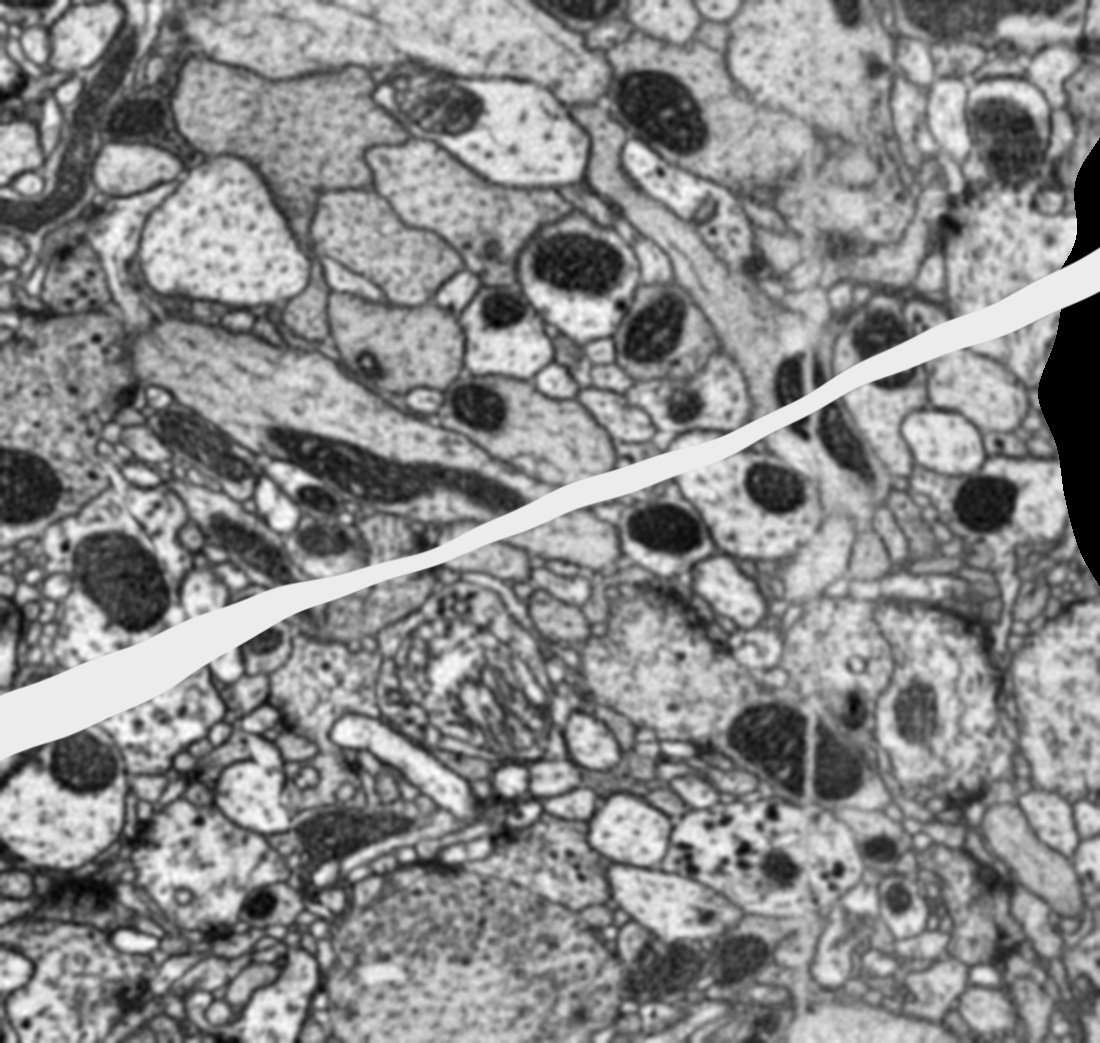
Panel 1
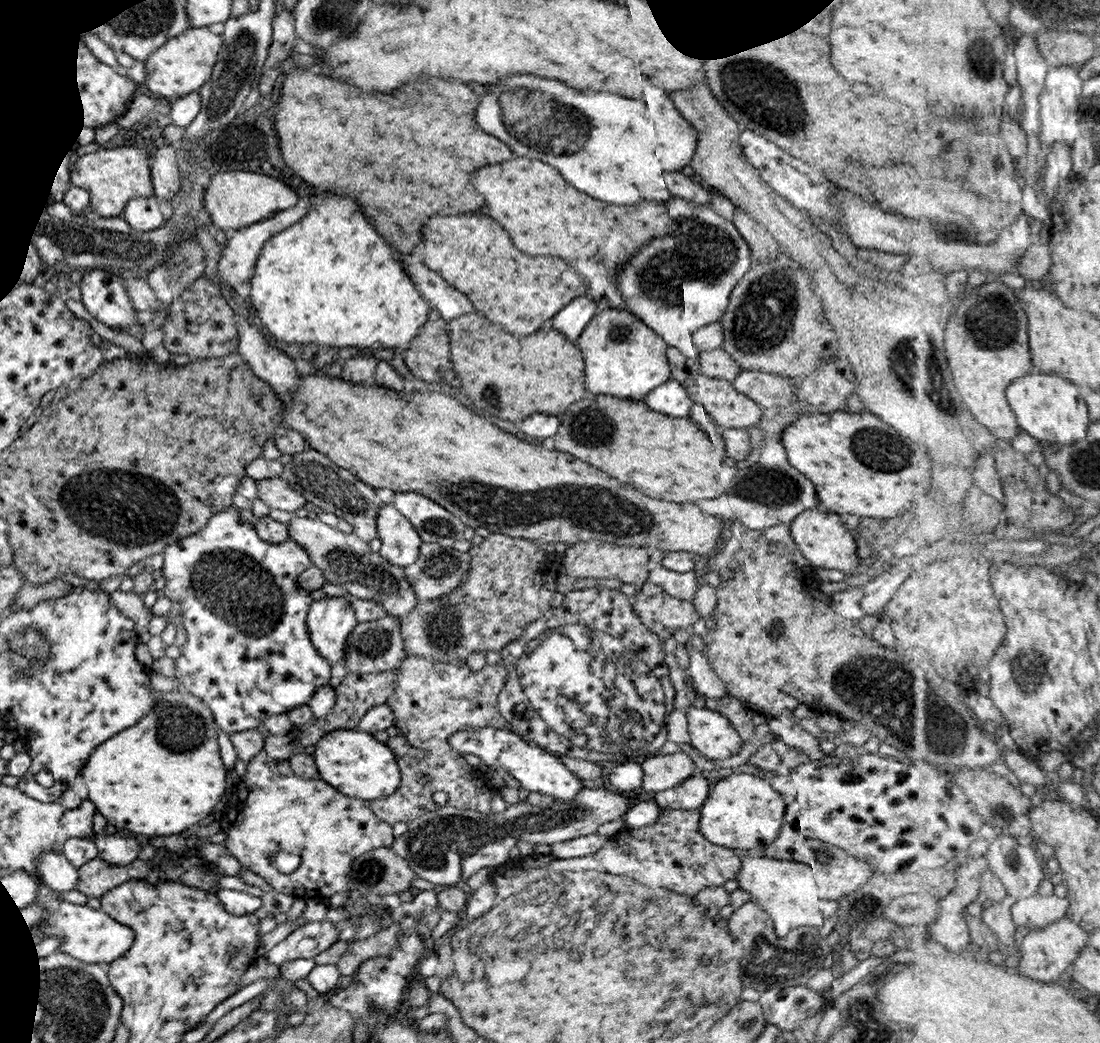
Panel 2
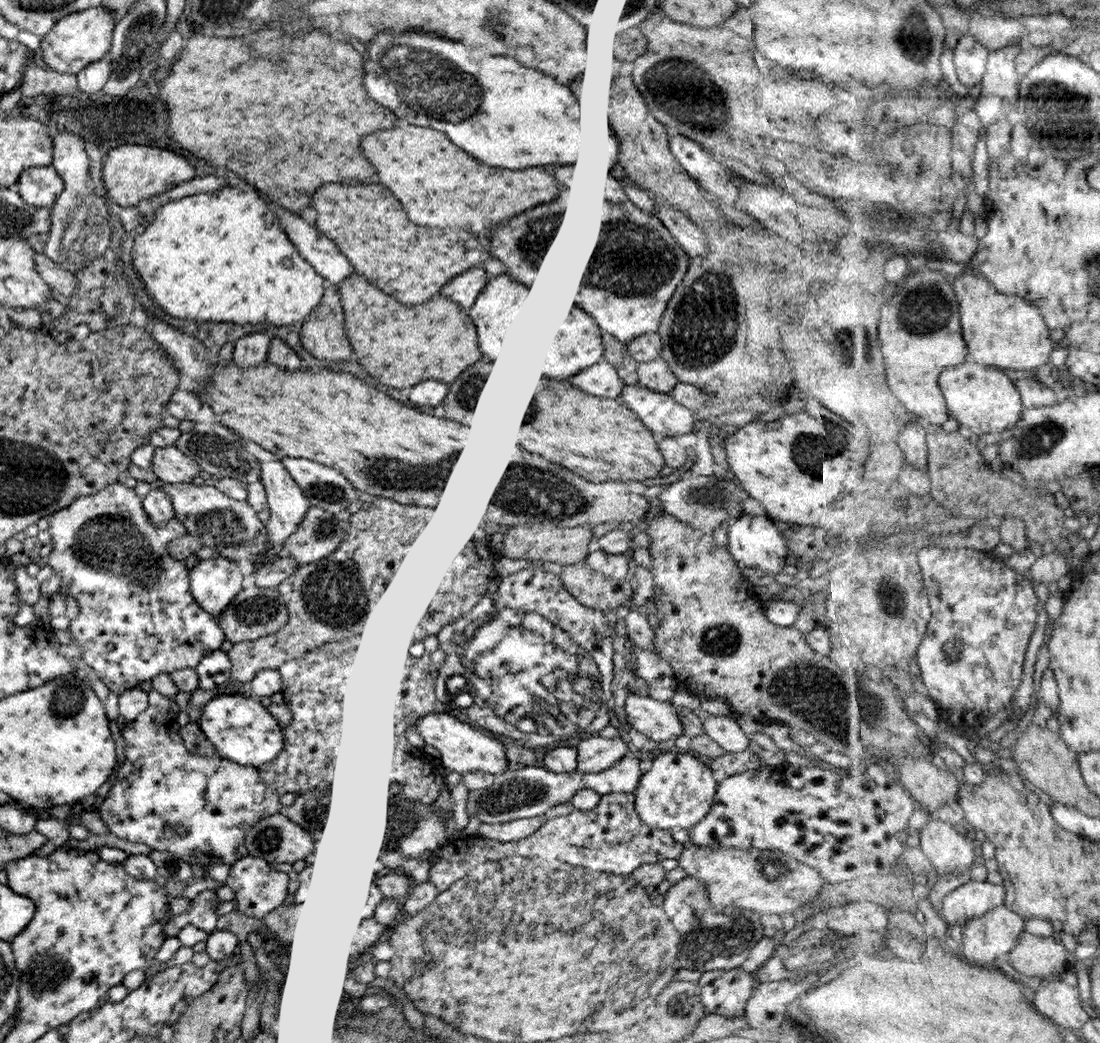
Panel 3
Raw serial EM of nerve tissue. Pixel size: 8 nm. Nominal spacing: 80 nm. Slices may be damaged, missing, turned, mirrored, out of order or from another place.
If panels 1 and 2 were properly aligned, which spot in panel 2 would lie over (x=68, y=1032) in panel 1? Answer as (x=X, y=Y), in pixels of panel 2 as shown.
(x=174, y=997)

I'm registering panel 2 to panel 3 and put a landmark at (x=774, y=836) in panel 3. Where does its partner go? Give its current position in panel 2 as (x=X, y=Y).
(x=834, y=828)

